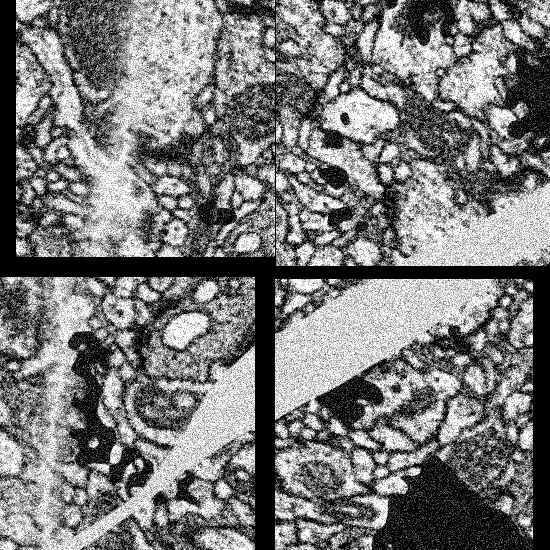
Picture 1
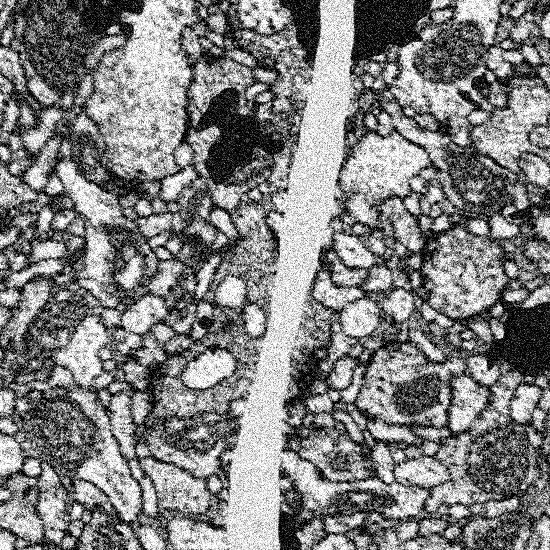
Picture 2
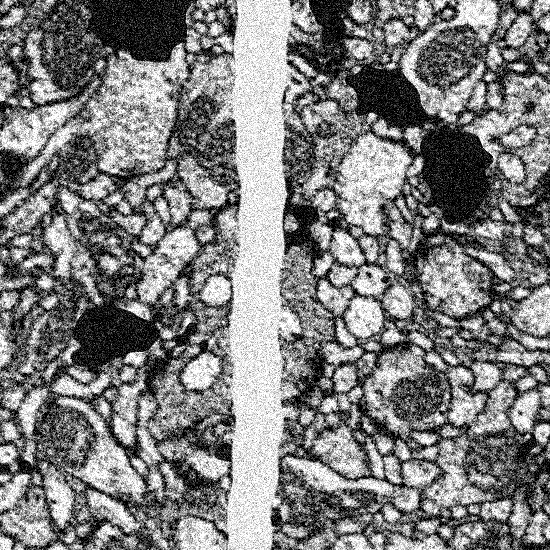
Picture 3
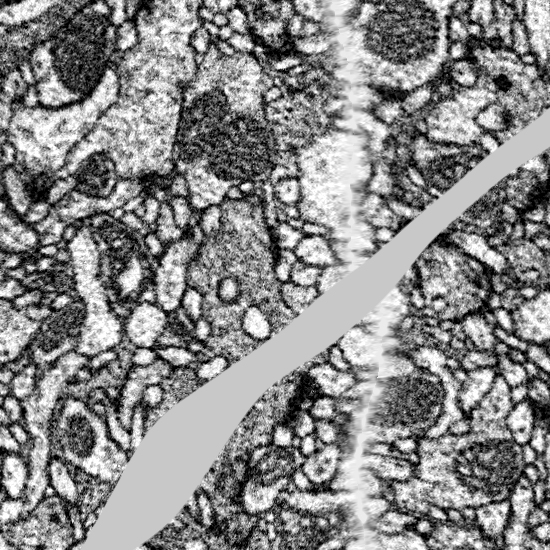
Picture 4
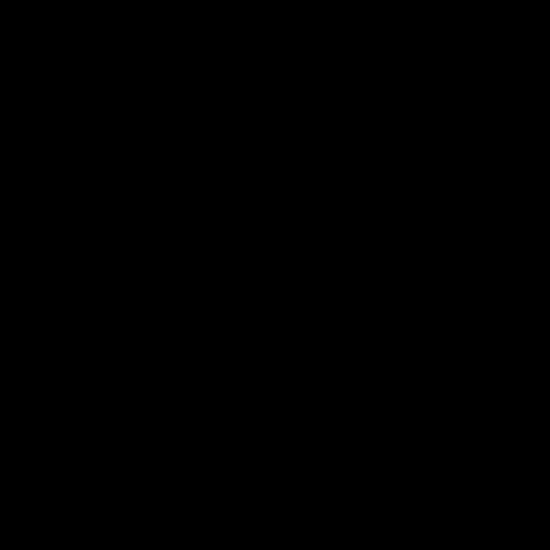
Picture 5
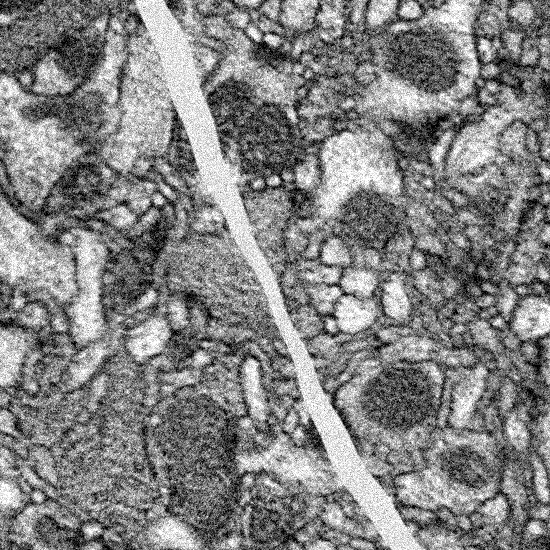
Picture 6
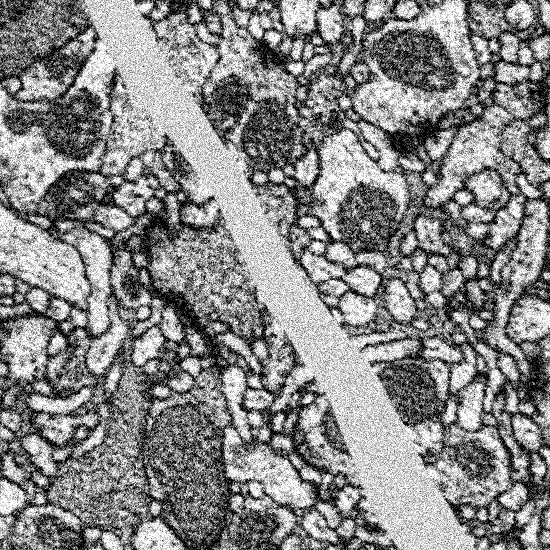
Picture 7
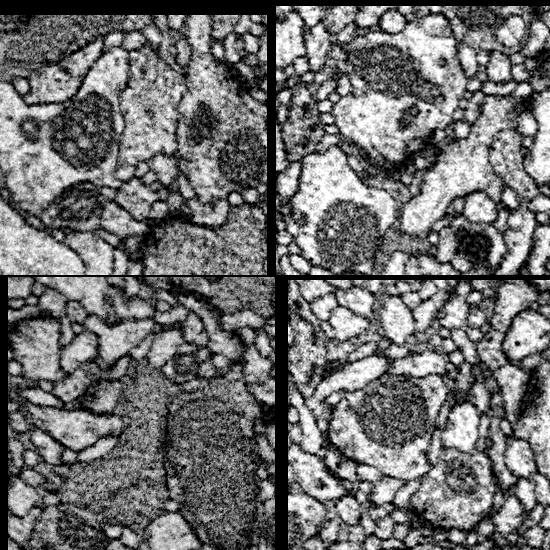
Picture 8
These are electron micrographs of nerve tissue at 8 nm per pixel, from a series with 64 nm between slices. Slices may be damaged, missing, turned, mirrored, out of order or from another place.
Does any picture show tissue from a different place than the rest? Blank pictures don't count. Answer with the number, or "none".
none

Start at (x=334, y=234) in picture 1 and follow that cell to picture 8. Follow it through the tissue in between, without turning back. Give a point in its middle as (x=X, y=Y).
(x=323, y=307)

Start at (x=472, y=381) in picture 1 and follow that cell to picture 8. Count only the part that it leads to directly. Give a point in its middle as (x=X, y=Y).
(x=460, y=433)

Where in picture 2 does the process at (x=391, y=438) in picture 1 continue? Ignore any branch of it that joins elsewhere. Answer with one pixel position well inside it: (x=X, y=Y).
(x=430, y=435)

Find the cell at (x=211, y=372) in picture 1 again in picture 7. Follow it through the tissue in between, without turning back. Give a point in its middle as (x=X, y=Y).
(x=234, y=384)

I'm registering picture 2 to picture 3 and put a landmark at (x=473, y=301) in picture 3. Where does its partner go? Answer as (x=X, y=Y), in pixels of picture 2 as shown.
(x=475, y=302)

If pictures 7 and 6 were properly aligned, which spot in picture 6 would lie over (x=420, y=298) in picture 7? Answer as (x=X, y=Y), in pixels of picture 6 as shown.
(x=418, y=300)

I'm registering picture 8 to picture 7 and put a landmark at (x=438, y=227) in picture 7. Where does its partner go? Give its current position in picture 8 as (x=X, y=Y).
(x=424, y=241)

